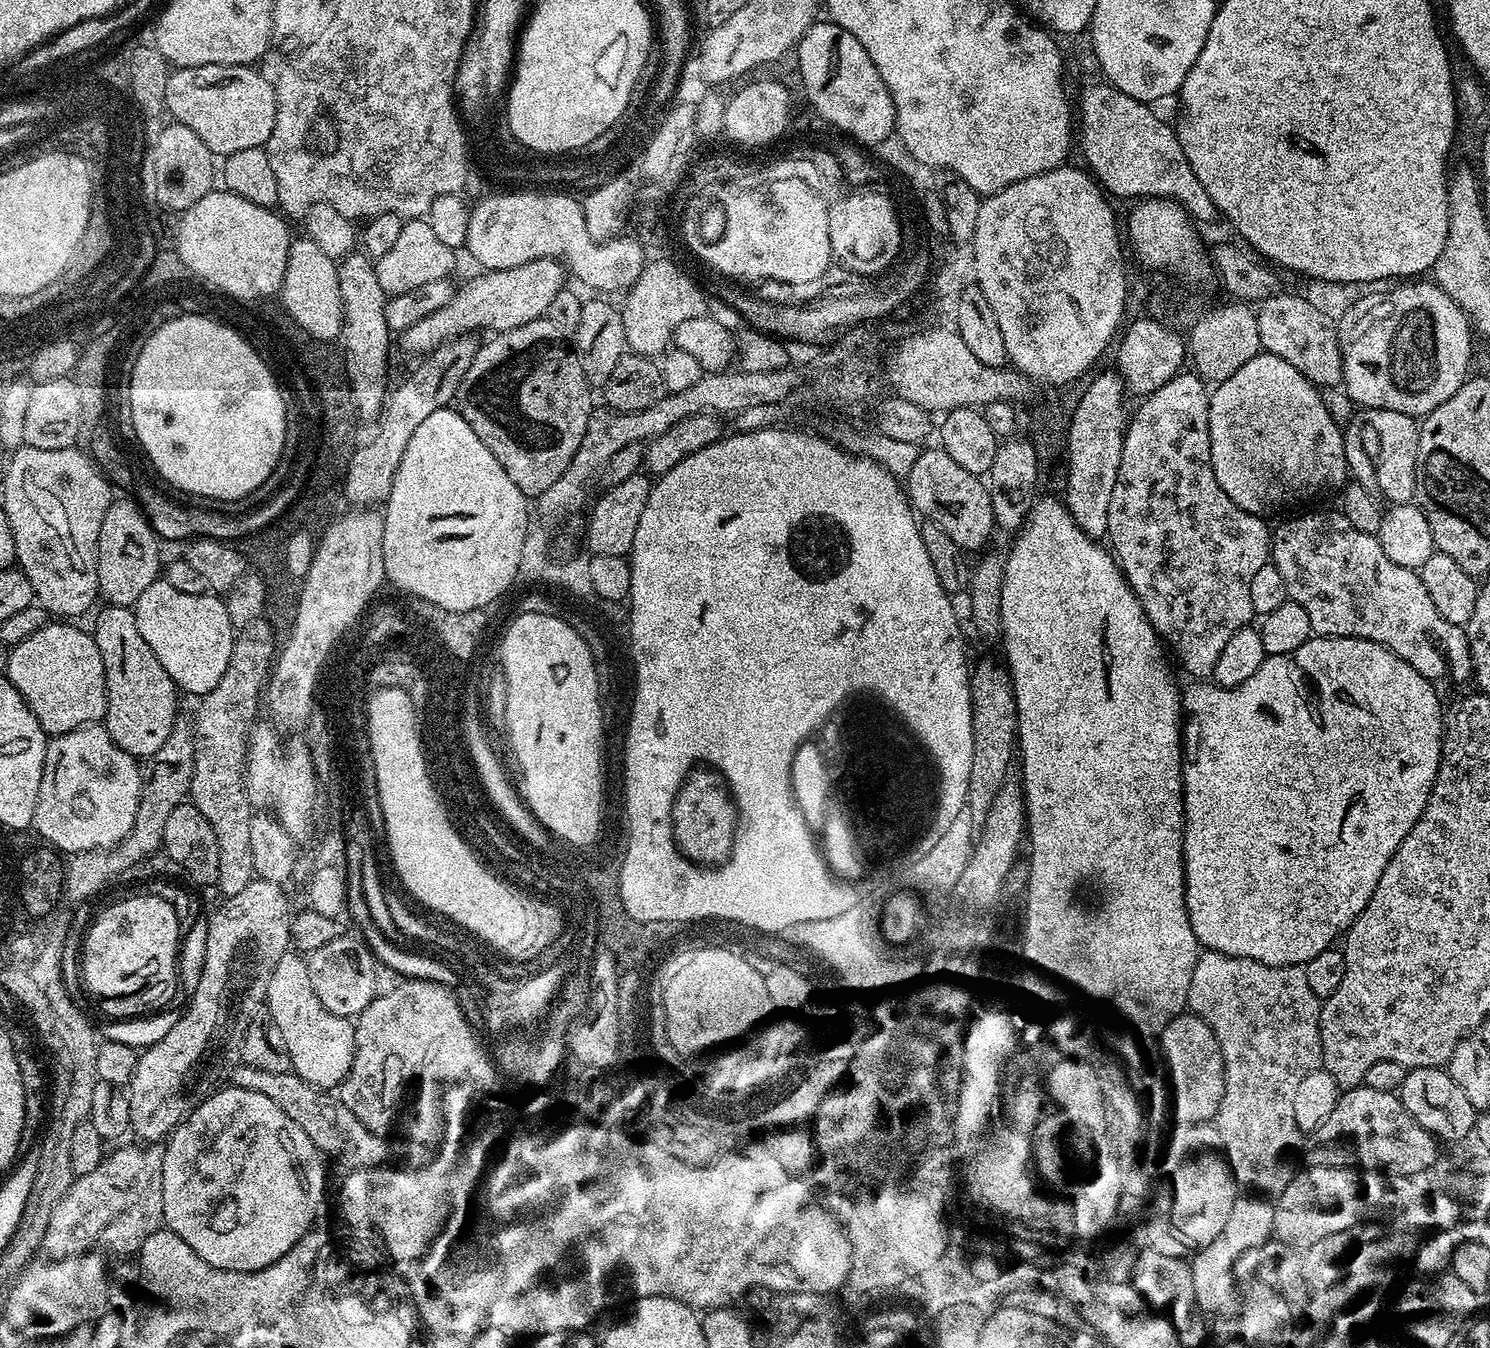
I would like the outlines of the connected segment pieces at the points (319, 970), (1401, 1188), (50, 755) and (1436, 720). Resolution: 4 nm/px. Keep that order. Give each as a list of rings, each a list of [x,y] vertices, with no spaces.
[[[345,934],[318,946],[310,952],[307,962],[310,986],[314,986],[314,994],[322,998],[322,1006],[326,1006],[326,1010],[339,1016],[359,1017],[360,1012],[382,991],[382,965],[359,935]]]
[[[1351,1167],[1297,1171],[1276,1200],[1272,1227],[1275,1239],[1291,1245],[1307,1246],[1318,1242],[1318,1238],[1326,1238],[1326,1234],[1346,1232],[1349,1228],[1363,1225],[1376,1218],[1372,1216],[1379,1212],[1397,1212],[1416,1228],[1452,1230],[1457,1227],[1460,1204],[1455,1195],[1445,1191],[1436,1196],[1432,1188],[1419,1188],[1411,1176],[1388,1175],[1380,1170]]]
[[[102,726],[75,728],[51,737],[34,817],[34,829],[44,839],[41,841],[61,853],[75,854],[110,848],[126,838],[140,801],[142,768],[136,764],[137,757],[118,747]]]
[[[1316,636],[1307,640],[1298,650],[1286,656],[1268,656],[1241,684],[1233,688],[1223,688],[1215,682],[1192,682],[1182,692],[1182,712],[1186,719],[1182,724],[1182,771],[1184,774],[1184,901],[1188,911],[1188,921],[1198,938],[1198,942],[1210,952],[1222,952],[1227,956],[1250,958],[1270,966],[1290,966],[1291,964],[1306,965],[1314,954],[1322,954],[1322,950],[1333,947],[1351,928],[1352,923],[1360,917],[1362,910],[1370,902],[1374,890],[1378,886],[1378,878],[1386,870],[1390,858],[1398,850],[1402,838],[1406,838],[1414,822],[1424,813],[1428,795],[1432,792],[1432,784],[1436,780],[1436,771],[1440,768],[1442,755],[1442,737],[1446,727],[1445,713],[1440,713],[1440,700],[1436,697],[1433,681],[1418,674],[1414,666],[1410,666],[1402,658],[1398,658],[1389,648],[1362,640],[1358,636]]]

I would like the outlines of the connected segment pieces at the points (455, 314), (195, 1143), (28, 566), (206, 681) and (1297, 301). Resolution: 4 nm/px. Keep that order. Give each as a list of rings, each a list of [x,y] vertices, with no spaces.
[[[543,256],[522,266],[481,271],[481,276],[474,277],[461,292],[459,289],[442,310],[411,324],[402,334],[405,346],[412,352],[427,354],[453,336],[471,333],[476,330],[472,328],[479,324],[489,328],[489,333],[499,334],[541,319],[547,313],[554,294],[566,287],[564,268],[558,261],[551,256]]]
[[[224,1086],[221,1092],[220,1090],[221,1088],[213,1091],[207,1099],[197,1104],[196,1108],[167,1137],[168,1149],[163,1149],[162,1152],[164,1158],[162,1162],[164,1224],[167,1231],[178,1234],[178,1238],[182,1238],[182,1242],[186,1242],[186,1246],[190,1246],[190,1250],[197,1252],[210,1266],[238,1270],[239,1272],[253,1272],[282,1258],[282,1254],[286,1254],[292,1249],[304,1236],[304,1233],[313,1227],[312,1219],[315,1218],[316,1211],[319,1210],[320,1203],[324,1200],[325,1157],[320,1149],[314,1146],[314,1142],[310,1140],[306,1130],[302,1130],[302,1126],[298,1126],[298,1122],[294,1122],[294,1118],[287,1116],[278,1105],[270,1102],[270,1098],[266,1098],[266,1094],[258,1094],[254,1090],[242,1090],[231,1086]]]
[[[25,446],[11,453],[9,460],[12,461],[4,476],[2,507],[14,530],[16,564],[26,574],[26,578],[30,578],[30,586],[40,607],[53,617],[76,618],[72,616],[80,616],[88,611],[91,613],[92,603],[98,600],[100,590],[96,573],[96,547],[102,530],[102,518],[106,518],[106,510],[114,499],[109,481],[76,446],[62,450],[38,450]]]
[[[157,578],[136,600],[134,611],[142,638],[158,654],[158,662],[166,666],[166,674],[170,674],[177,689],[185,688],[199,698],[218,686],[218,678],[222,678],[226,662],[230,662],[234,639],[230,614],[219,595],[182,594],[163,578]]]
[[[1277,294],[1261,300],[1255,309],[1260,347],[1269,356],[1290,362],[1317,389],[1332,388],[1344,378],[1342,356],[1338,346],[1336,320],[1328,317],[1316,304],[1300,296]]]

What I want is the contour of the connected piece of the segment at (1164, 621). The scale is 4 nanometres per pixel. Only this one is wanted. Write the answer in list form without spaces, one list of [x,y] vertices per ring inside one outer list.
[[[1195,374],[1184,375],[1176,375],[1173,380],[1166,382],[1161,388],[1151,392],[1150,395],[1143,397],[1139,401],[1140,409],[1133,416],[1131,413],[1130,419],[1127,421],[1124,445],[1122,446],[1122,458],[1118,466],[1118,478],[1114,482],[1114,490],[1110,494],[1106,540],[1109,540],[1107,543],[1114,553],[1119,571],[1138,598],[1142,610],[1148,615],[1148,620],[1152,623],[1152,628],[1157,636],[1169,649],[1172,647],[1176,651],[1176,656],[1184,663],[1185,670],[1196,675],[1193,677],[1208,678],[1215,673],[1216,663],[1225,645],[1228,644],[1229,638],[1239,628],[1245,627],[1251,621],[1248,619],[1253,619],[1254,613],[1250,602],[1250,581],[1254,579],[1254,574],[1258,574],[1258,570],[1262,570],[1262,566],[1266,566],[1270,562],[1272,532],[1270,528],[1264,525],[1263,515],[1242,510],[1242,506],[1238,506],[1232,501],[1226,494],[1226,490],[1222,490],[1212,465],[1210,406],[1208,405],[1210,388],[1199,376]]]

